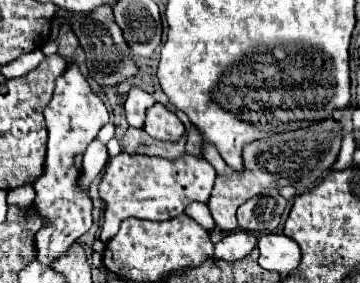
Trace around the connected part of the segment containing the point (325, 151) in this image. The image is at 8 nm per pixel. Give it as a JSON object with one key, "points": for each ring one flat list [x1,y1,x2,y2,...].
{"points":[[333,118,311,124,309,128,285,132,281,136,269,136,245,148,245,172,233,172,221,160,219,152,211,144,203,142,203,156,217,172,217,180,207,202,215,224,225,232,233,232,237,228,237,224,233,224,237,208,255,194,263,192,265,188,283,188,283,186,311,188,315,182,323,178,323,174,337,160,341,142,343,142,343,128]]}

